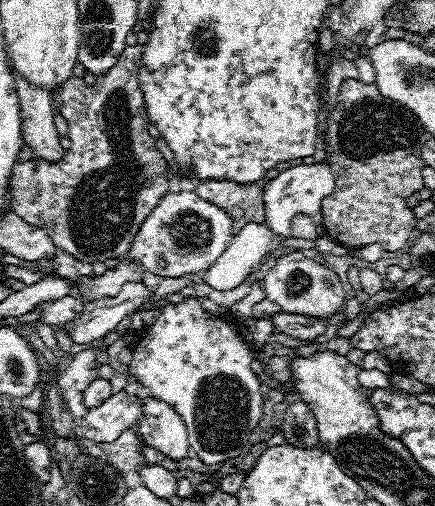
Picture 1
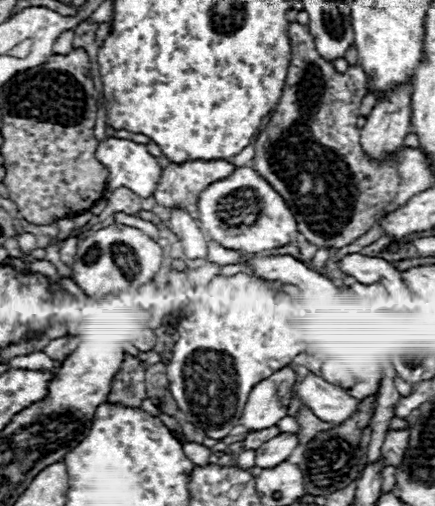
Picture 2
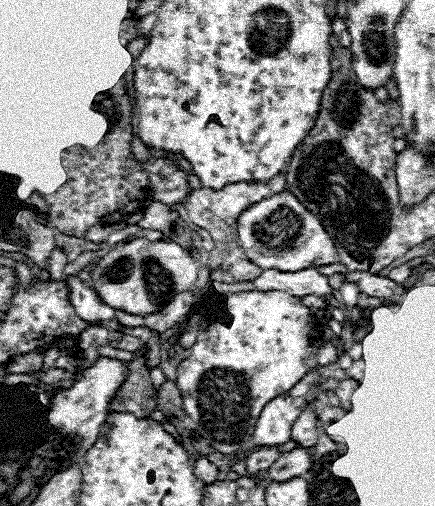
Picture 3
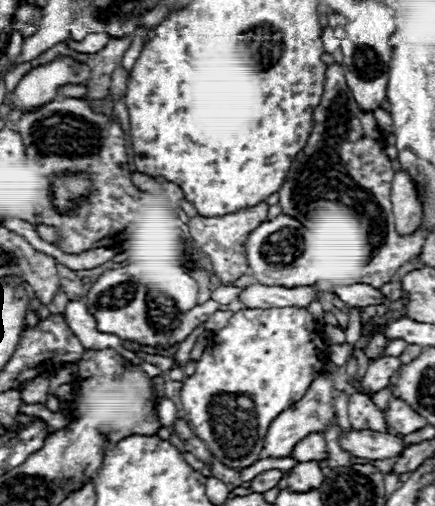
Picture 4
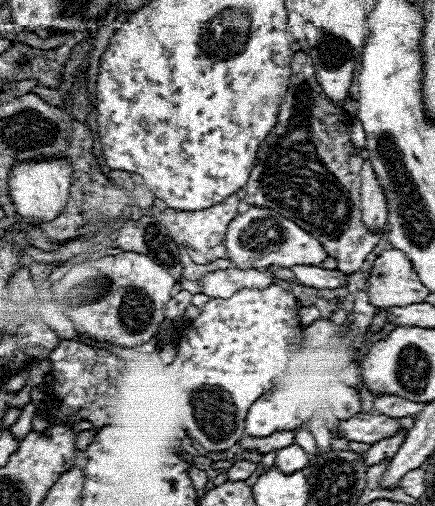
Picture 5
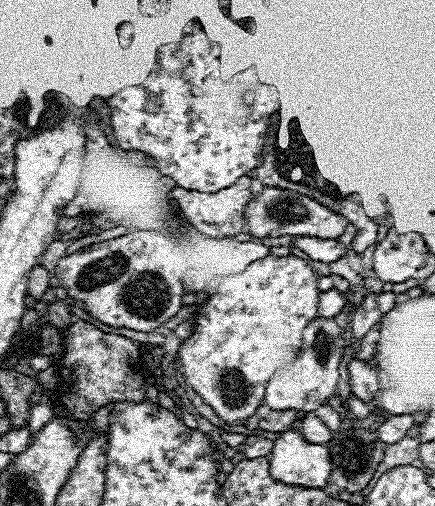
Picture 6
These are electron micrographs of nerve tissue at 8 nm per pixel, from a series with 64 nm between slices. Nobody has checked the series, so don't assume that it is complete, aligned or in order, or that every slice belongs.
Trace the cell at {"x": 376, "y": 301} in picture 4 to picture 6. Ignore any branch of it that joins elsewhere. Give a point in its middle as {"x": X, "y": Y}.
{"x": 318, "y": 250}

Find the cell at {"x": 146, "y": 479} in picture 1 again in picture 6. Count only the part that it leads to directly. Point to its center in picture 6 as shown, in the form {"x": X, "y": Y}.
{"x": 314, "y": 431}

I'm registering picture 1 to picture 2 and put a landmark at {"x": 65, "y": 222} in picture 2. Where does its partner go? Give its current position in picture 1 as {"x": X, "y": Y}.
{"x": 359, "y": 254}

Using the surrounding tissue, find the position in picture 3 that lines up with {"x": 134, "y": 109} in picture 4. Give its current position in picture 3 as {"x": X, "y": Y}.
{"x": 139, "y": 85}

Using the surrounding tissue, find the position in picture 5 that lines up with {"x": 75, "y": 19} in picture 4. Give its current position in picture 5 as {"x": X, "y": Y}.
{"x": 40, "y": 15}

